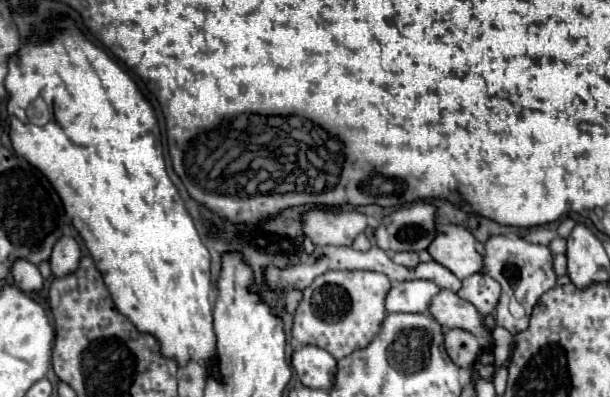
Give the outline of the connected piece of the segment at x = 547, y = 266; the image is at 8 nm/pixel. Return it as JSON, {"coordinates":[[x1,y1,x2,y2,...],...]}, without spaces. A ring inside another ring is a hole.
{"coordinates":[[492,236,484,244,484,250,486,252,484,252,482,272,490,274,502,286,500,304,496,308,496,324,504,326,512,334,518,334,524,328,528,328,528,320,530,320,532,308,538,302,538,298,556,286,556,274,552,268,552,260,554,260,552,250,548,246,540,246,540,244,526,242,522,238,508,238,508,236],[512,300,518,300,524,306,524,312,526,312,524,318,514,318,510,314,510,302]]}

